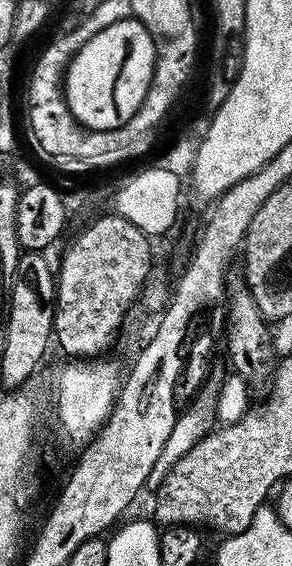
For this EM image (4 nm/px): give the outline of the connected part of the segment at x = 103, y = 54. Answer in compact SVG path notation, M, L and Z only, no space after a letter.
M136 18L116 21L116 25L108 25L108 29L96 33L96 37L92 37L92 41L88 41L88 45L84 45L80 53L76 53L76 57L70 62L70 68L66 71L64 94L74 120L92 131L119 130L134 116L136 109L140 109L154 76L155 61L154 38Z

